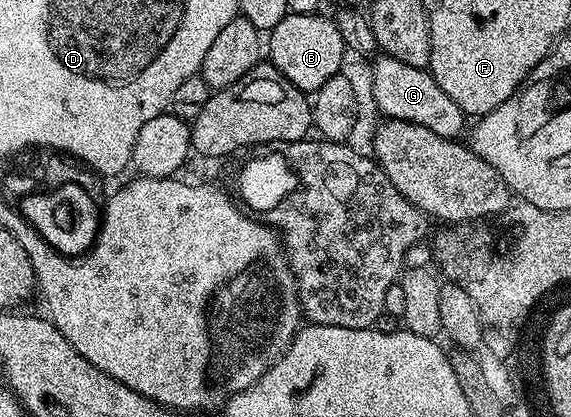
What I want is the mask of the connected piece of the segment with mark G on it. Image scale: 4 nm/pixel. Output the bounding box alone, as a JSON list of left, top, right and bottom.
[372,56,466,140]

